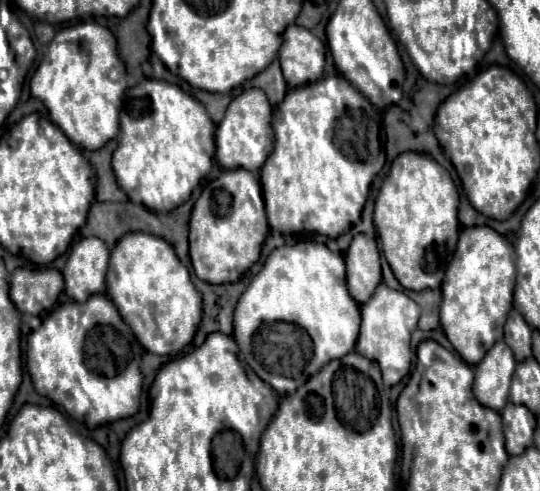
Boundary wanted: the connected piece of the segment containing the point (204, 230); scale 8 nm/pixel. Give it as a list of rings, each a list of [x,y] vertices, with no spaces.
[[[244,168],[226,170],[218,180],[208,182],[202,188],[200,198],[196,200],[190,216],[190,258],[196,270],[196,276],[210,284],[238,282],[238,278],[260,258],[260,248],[268,234],[265,204],[262,189],[257,176]]]

